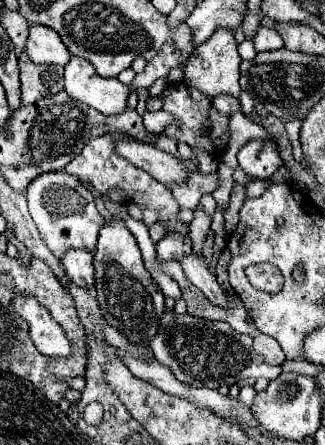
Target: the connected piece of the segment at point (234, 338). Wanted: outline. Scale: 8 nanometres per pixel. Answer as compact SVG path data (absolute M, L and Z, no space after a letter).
M165 312L163 320L161 320L161 328L155 336L155 340L151 340L151 350L155 360L159 360L159 364L167 366L177 380L181 380L183 384L191 384L191 386L205 386L205 388L219 388L221 384L233 386L239 384L245 378L267 378L267 380L275 380L281 374L279 366L267 366L261 356L255 354L253 350L253 340L249 334L237 334L227 322L209 322L209 320L201 320L195 318L191 314L175 314L175 312Z

